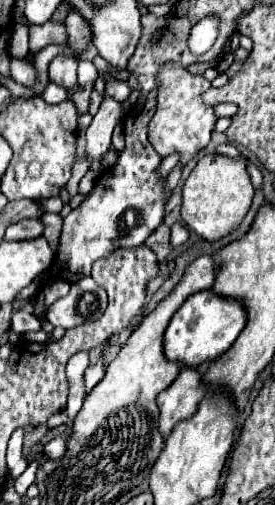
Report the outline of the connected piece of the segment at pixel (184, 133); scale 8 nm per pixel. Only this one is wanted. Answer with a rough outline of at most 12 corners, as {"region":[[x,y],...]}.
{"region":[[165,64],[149,142],[193,160],[217,116],[203,76]]}

